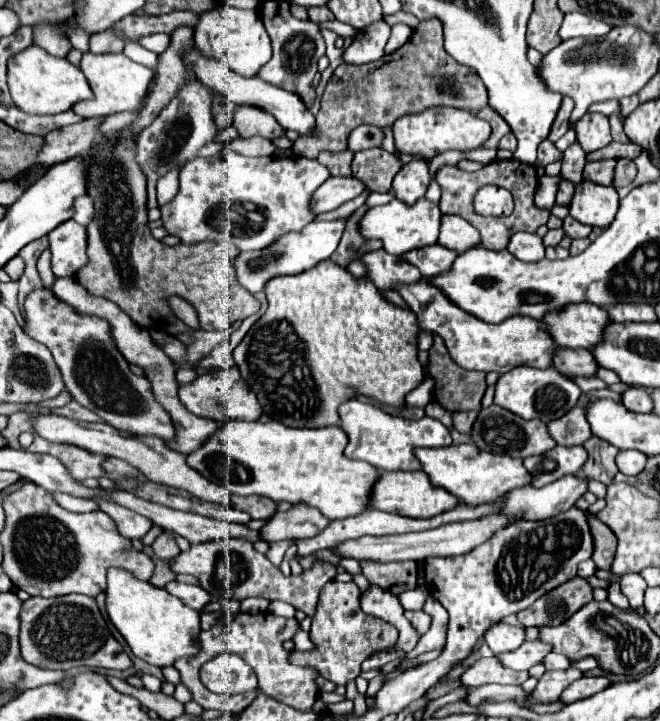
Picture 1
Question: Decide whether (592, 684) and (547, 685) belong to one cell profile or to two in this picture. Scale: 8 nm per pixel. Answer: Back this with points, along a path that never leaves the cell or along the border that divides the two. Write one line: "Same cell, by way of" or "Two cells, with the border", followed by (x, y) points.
Two cells, with the border (560, 699), (562, 692), (568, 686), (570, 686), (570, 684), (573, 684), (576, 680), (583, 678), (586, 674)

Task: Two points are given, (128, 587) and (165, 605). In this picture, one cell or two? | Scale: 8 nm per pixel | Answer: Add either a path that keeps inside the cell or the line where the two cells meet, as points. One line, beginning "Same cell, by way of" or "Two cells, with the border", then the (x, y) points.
Same cell, by way of (144, 601)

